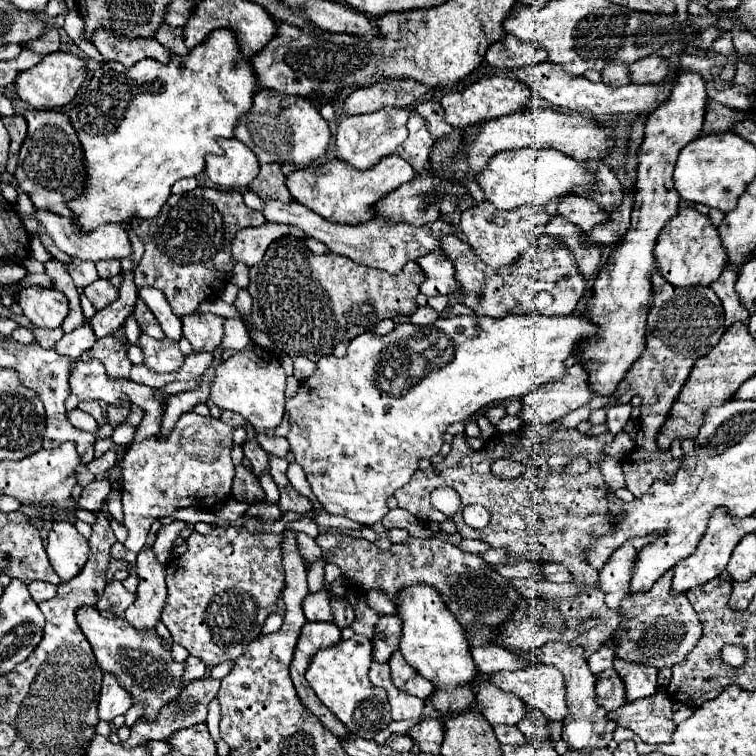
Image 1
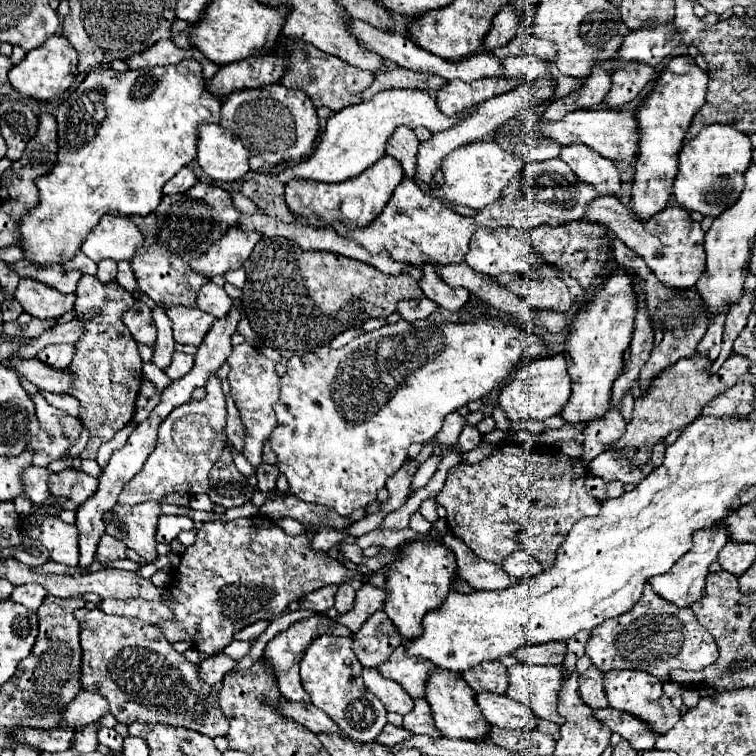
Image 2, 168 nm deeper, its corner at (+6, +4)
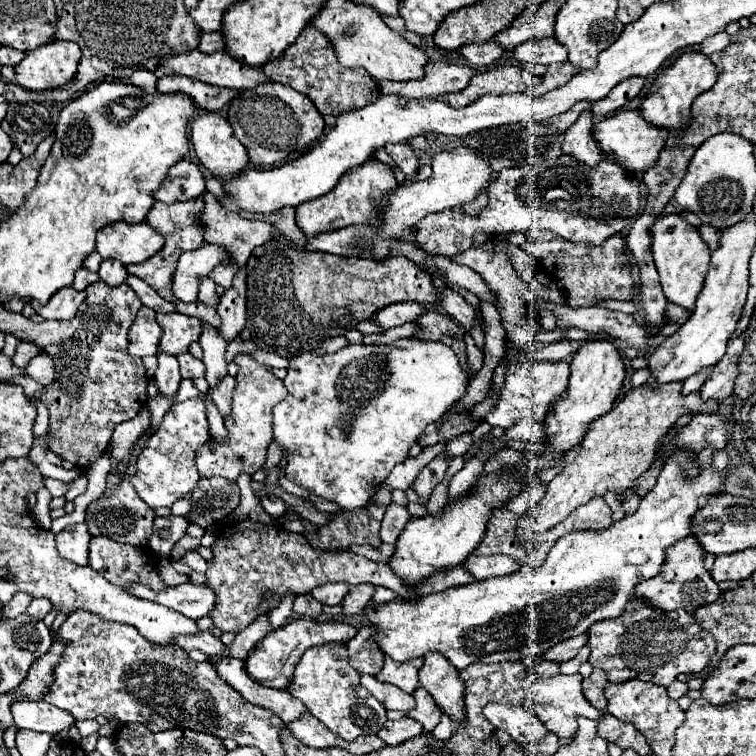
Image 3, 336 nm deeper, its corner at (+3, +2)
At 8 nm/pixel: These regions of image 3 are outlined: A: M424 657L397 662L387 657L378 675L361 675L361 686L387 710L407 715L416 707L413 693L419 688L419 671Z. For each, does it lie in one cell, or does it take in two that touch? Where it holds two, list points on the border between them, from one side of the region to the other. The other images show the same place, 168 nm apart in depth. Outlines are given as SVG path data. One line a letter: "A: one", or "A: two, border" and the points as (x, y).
A: two, border (375, 678), (387, 683), (393, 683), (412, 695)

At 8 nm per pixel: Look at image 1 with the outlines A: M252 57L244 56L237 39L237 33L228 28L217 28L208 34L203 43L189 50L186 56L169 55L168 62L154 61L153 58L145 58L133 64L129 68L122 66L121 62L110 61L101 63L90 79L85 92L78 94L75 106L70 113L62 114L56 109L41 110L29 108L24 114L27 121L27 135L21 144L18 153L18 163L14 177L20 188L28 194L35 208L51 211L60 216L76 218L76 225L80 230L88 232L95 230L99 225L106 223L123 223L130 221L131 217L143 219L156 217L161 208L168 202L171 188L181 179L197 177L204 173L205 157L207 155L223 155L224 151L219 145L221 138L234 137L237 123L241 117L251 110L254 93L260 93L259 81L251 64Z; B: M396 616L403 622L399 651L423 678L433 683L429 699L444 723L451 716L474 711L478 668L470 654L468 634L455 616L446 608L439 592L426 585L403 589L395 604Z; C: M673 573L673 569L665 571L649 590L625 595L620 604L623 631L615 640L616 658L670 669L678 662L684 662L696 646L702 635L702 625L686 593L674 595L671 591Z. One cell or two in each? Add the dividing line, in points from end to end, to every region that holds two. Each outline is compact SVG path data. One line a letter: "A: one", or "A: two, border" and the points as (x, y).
A: two, border (68, 114), (84, 153), (87, 176), (80, 194), (68, 203), (71, 215)
B: one
C: one

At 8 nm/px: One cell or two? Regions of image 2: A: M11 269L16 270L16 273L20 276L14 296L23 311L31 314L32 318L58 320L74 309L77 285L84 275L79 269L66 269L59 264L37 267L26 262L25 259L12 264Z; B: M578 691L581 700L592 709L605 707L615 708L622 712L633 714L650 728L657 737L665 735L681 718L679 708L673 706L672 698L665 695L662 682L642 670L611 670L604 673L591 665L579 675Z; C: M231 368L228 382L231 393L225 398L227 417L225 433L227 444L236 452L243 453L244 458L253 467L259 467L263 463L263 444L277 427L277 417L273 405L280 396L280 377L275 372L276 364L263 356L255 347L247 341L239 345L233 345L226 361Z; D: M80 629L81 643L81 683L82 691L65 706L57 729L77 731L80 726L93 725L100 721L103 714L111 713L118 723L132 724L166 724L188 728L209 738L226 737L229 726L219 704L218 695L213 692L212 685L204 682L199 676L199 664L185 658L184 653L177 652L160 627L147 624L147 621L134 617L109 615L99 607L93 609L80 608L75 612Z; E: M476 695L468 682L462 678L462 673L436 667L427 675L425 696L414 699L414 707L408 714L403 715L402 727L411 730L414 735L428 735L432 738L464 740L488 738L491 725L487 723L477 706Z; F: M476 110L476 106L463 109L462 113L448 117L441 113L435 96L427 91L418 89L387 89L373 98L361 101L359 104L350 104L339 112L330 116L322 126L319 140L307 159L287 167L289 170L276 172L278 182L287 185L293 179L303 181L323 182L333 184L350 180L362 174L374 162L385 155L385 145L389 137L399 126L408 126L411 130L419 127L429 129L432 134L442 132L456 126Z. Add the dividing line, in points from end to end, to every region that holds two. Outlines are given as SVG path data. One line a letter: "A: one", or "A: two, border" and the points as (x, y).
A: two, border (20, 278), (29, 277), (43, 284), (53, 285), (63, 293), (75, 293)
B: two, border (604, 673), (602, 677), (602, 690), (608, 706)
C: two, border (230, 394), (243, 427), (242, 452)
D: two, border (82, 690), (86, 689), (99, 693), (107, 702), (108, 712)
E: two, border (424, 697), (430, 707), (434, 725), (441, 736)
F: one

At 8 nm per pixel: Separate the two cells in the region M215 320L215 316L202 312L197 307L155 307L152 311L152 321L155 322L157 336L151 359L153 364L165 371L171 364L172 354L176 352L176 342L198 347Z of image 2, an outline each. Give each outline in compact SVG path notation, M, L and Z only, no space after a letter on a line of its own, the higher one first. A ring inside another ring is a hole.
M159 305L152 311L152 321L155 322L157 336L151 360L157 368L165 371L171 364L172 354L176 352L171 320L167 318L166 309Z
M176 305L166 309L167 318L170 318L175 343L182 345L199 346L207 332L211 329L215 316L202 312L197 307L188 308Z

